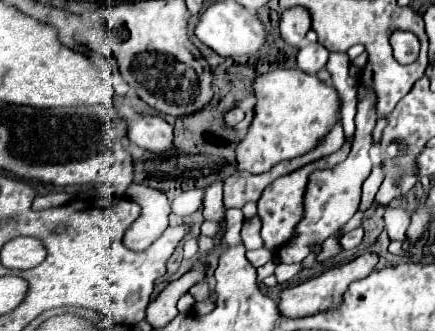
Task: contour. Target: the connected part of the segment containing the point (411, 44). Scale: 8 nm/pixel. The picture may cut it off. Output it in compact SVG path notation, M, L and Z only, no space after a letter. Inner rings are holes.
M397 30L391 34L391 48L399 64L411 64L419 56L419 40L413 32Z

